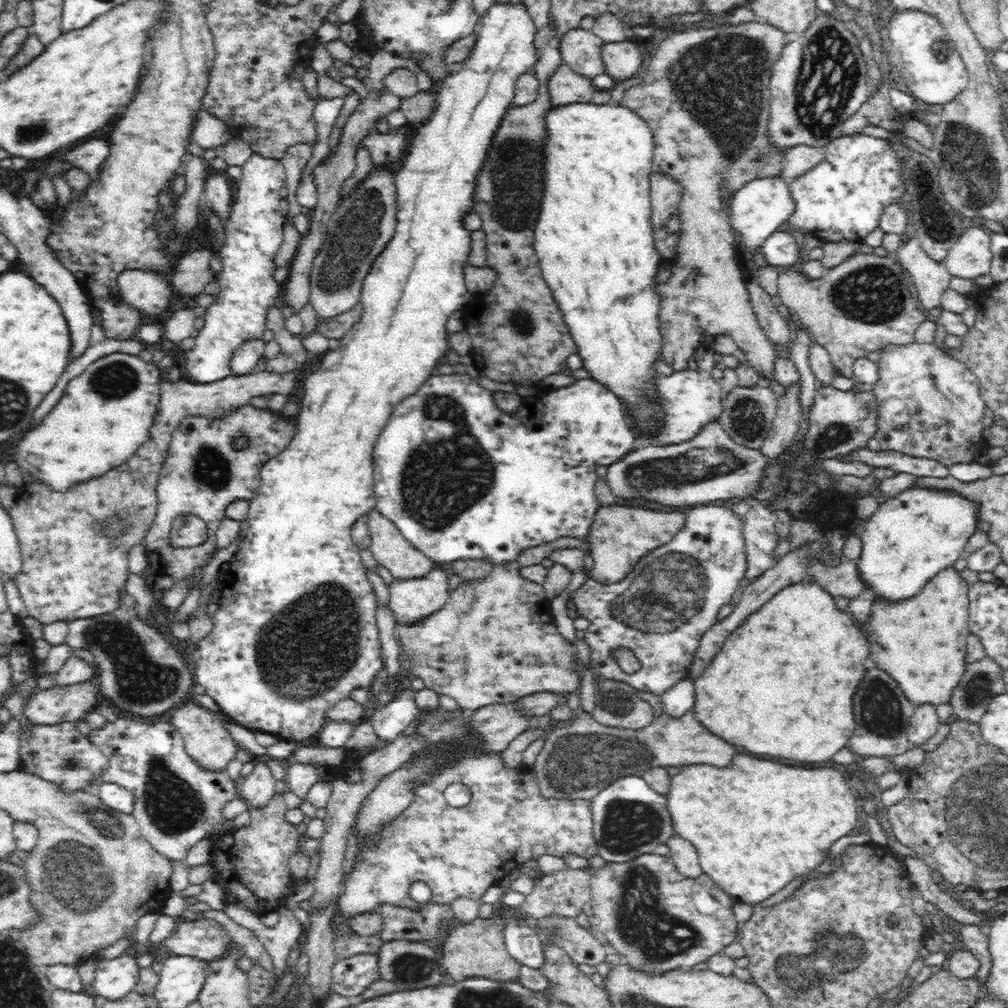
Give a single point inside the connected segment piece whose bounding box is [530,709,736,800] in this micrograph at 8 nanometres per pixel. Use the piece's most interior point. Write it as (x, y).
(576, 761)

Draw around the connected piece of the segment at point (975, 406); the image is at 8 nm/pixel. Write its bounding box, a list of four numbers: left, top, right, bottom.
[873,342,985,467]

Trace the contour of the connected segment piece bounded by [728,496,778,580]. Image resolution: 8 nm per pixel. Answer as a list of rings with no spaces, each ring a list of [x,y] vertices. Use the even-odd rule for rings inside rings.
[[[753,496],[738,497],[728,509],[741,520],[747,563],[745,576],[753,580],[778,562],[772,556],[773,548],[778,544],[774,512],[766,503],[754,499]]]

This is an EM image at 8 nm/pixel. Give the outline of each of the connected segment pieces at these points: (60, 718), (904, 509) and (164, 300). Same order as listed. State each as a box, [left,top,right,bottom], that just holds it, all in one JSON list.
[[25,677,100,725],[857,488,983,600],[115,270,173,315]]

